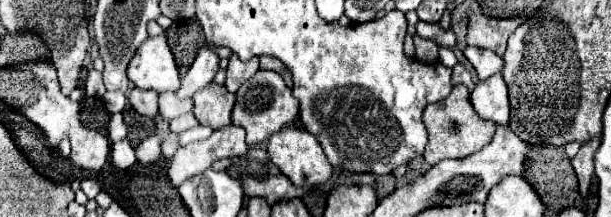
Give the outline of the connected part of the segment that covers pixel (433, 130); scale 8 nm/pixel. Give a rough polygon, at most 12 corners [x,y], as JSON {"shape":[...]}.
{"shape":[[468,88],[426,106],[424,160],[466,158],[492,140]]}

